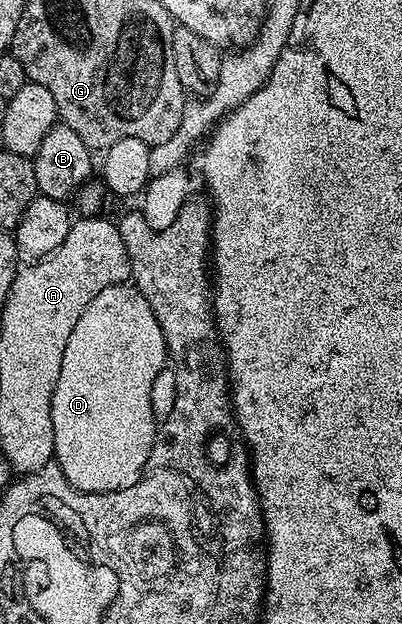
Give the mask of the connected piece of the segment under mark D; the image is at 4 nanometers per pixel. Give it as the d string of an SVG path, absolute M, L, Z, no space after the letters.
M131 283L106 286L74 326L70 342L66 342L66 354L62 354L60 380L52 399L54 422L54 460L62 474L80 492L117 492L130 486L143 472L152 443L156 441L158 416L152 409L152 391L156 379L169 363L166 338L150 302Z

